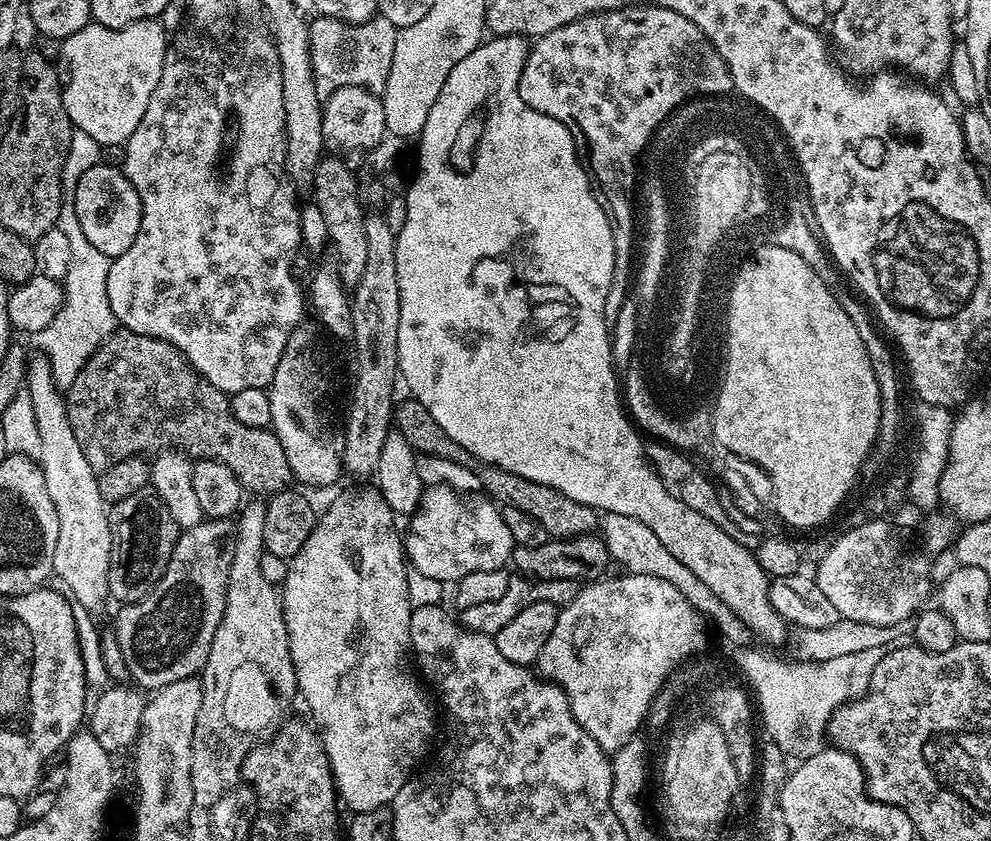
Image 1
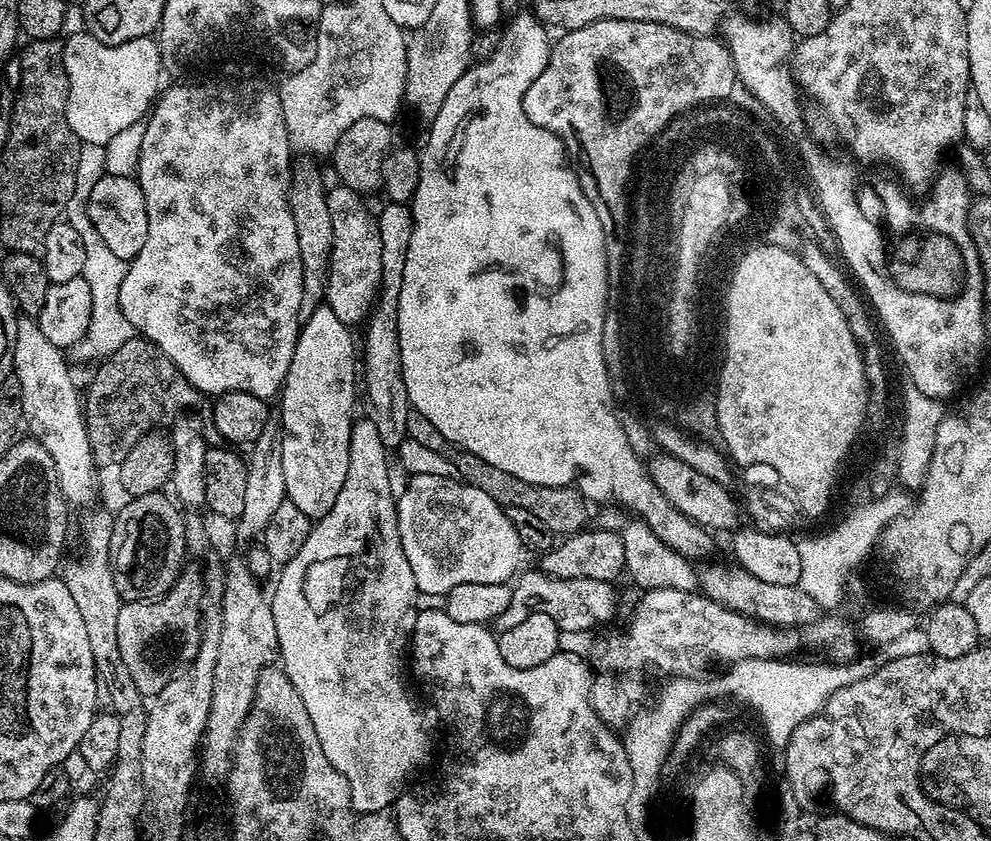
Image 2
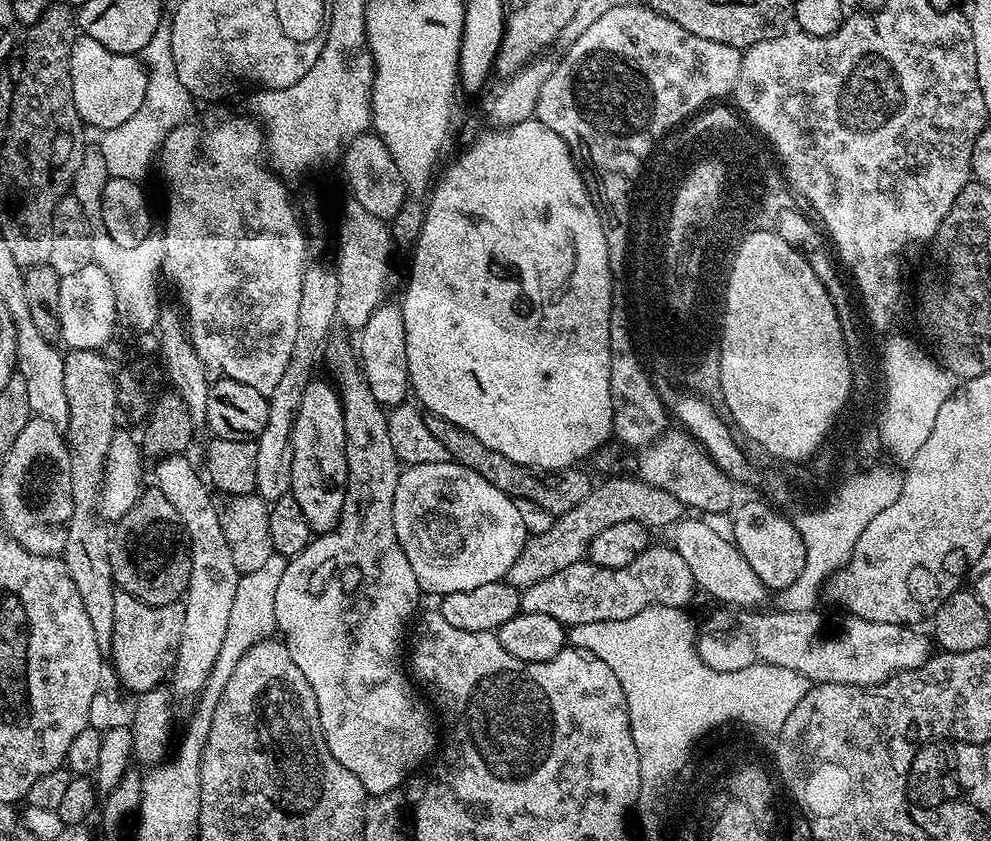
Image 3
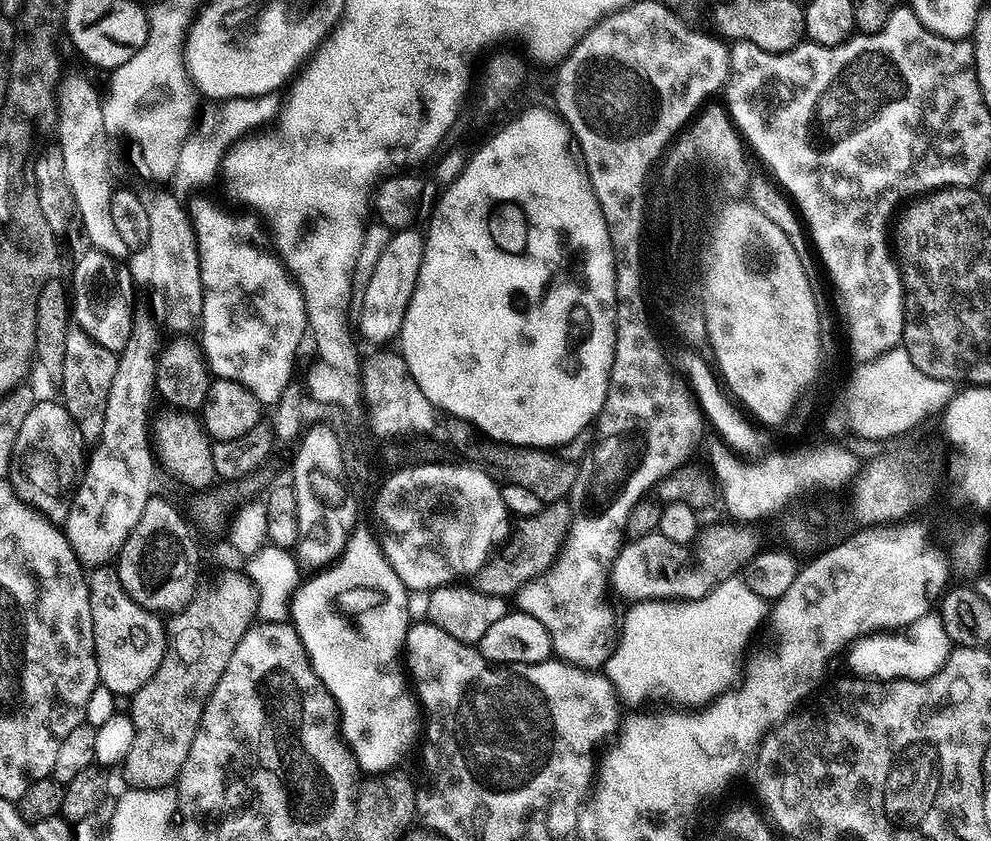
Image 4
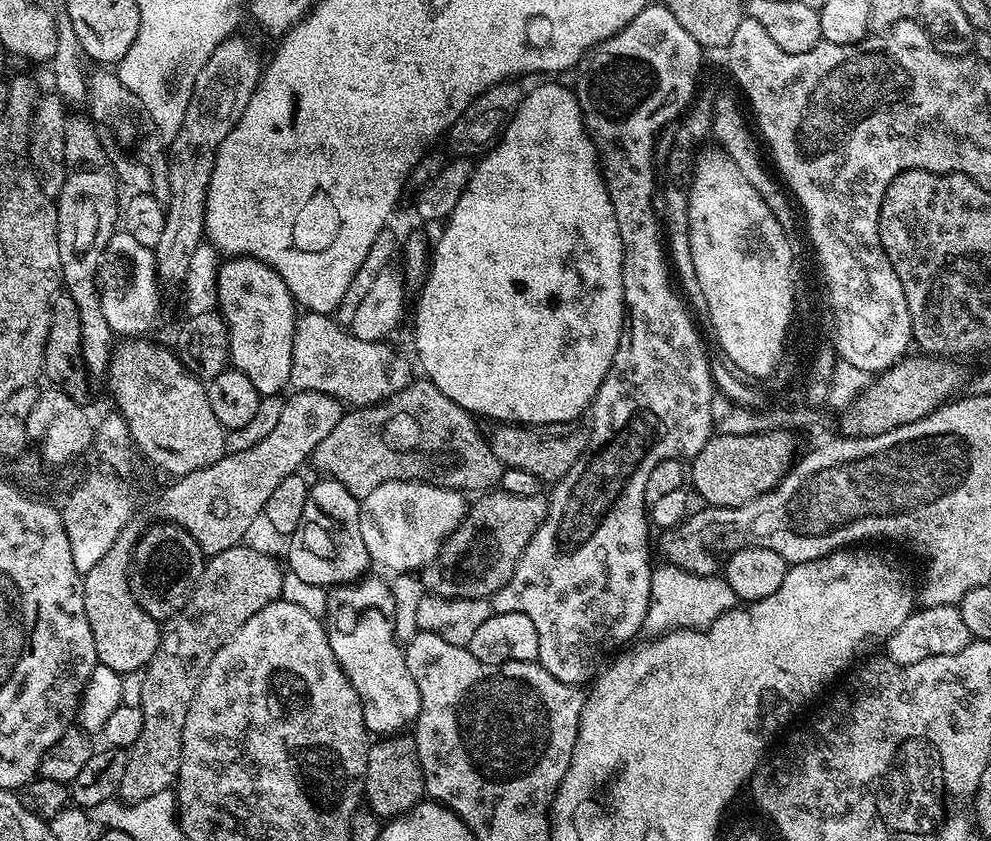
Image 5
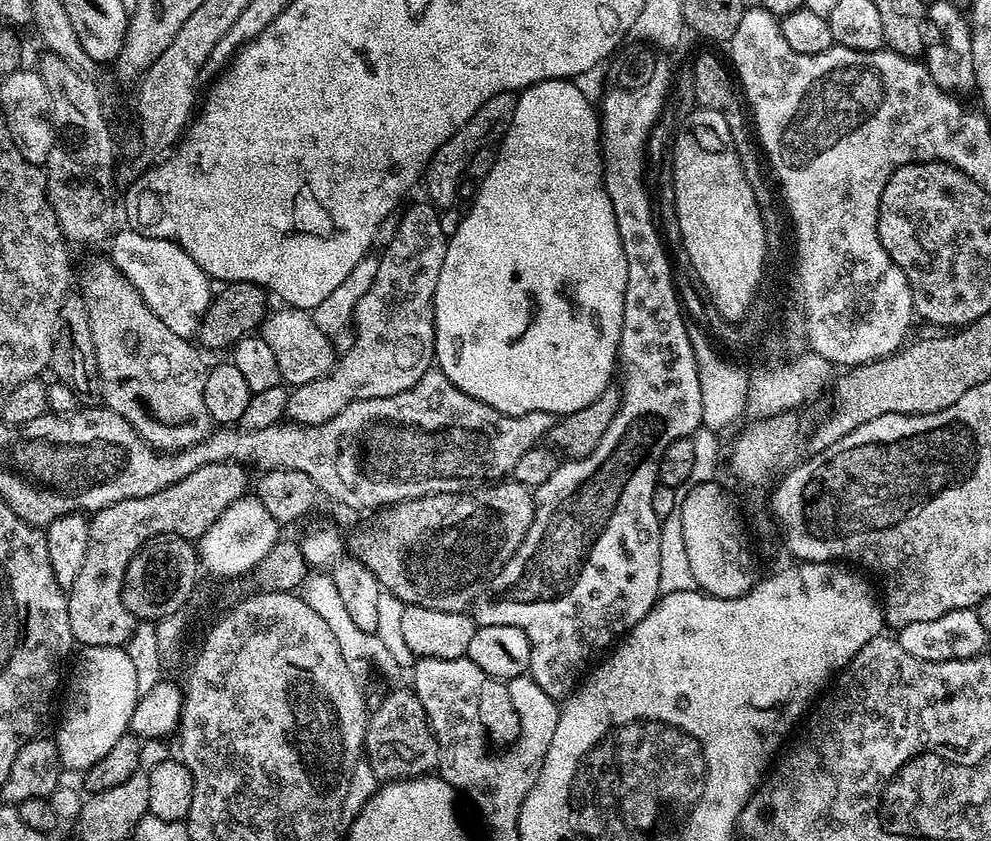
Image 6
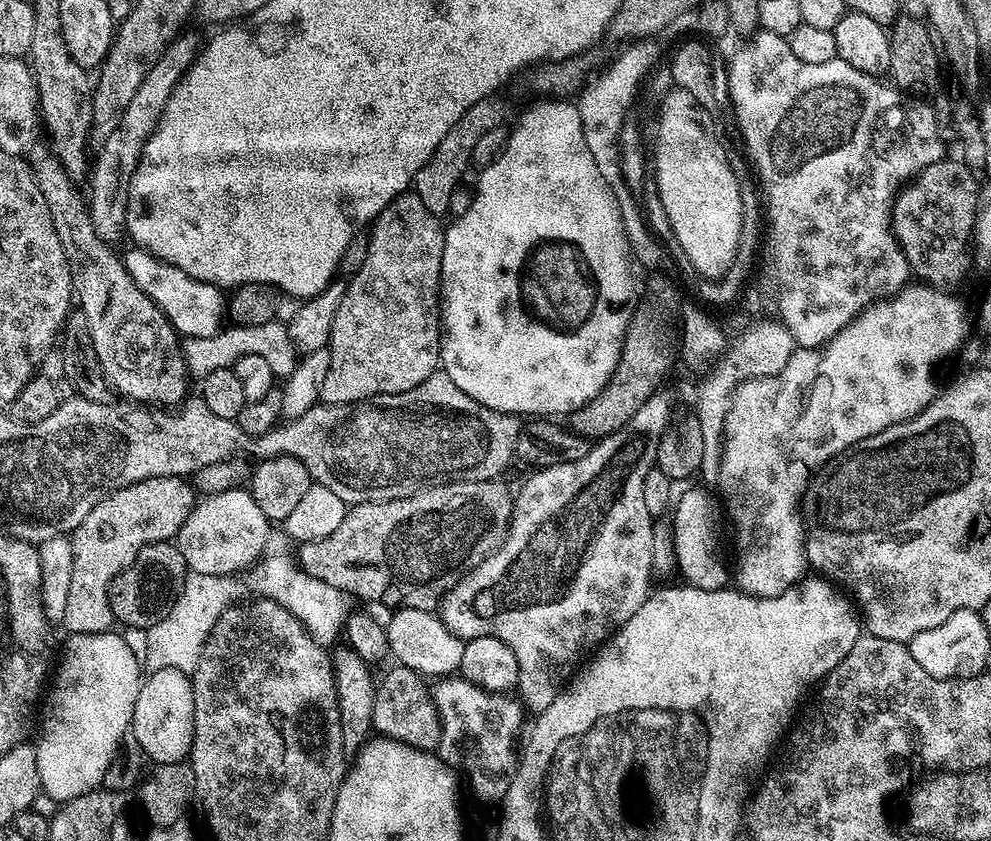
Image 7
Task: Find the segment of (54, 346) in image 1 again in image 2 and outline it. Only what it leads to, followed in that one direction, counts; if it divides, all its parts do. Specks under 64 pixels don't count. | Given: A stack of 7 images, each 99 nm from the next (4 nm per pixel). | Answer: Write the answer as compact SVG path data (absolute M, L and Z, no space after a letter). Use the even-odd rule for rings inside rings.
M93 233L92 238L85 239L84 242L86 266L83 275L84 280L90 286L90 294L92 295L92 317L86 334L74 346L74 352L80 356L103 358L114 350L118 350L118 346L122 346L122 342L133 339L134 329L126 318L126 314L122 314L120 309L120 287L122 286L126 262L105 246L99 234Z

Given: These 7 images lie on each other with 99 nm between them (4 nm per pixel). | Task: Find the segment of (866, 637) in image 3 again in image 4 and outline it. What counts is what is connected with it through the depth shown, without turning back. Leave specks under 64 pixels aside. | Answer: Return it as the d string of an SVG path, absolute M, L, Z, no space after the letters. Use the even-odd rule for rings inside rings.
M929 614L916 620L916 628L912 628L912 632L902 628L861 638L847 649L848 664L860 678L912 680L912 672L916 672L916 668L924 668L924 664L944 664L947 660L944 652L952 653L954 645L944 644L946 632L940 632L940 625L936 624L936 614Z

